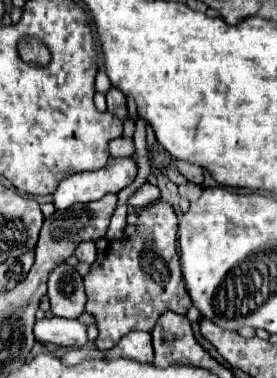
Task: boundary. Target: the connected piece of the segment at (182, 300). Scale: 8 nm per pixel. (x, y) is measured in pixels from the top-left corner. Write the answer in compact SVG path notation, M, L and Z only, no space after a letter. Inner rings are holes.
M154 200L138 212L138 224L128 224L120 240L110 242L104 260L94 262L84 276L86 286L86 312L96 318L100 336L98 350L110 350L130 330L152 332L156 320L166 310L186 314L192 306L184 288L180 260L178 260L178 218L172 204Z

